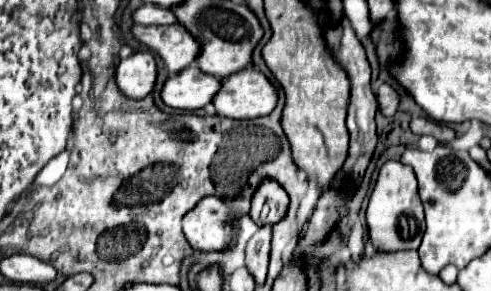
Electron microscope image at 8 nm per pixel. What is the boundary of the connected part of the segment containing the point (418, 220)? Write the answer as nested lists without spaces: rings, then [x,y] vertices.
[[[387,161],[379,171],[375,189],[367,205],[367,229],[373,249],[381,253],[419,249],[423,225],[425,225],[423,205],[417,193],[417,179],[411,173],[411,167],[401,165],[399,161]]]

